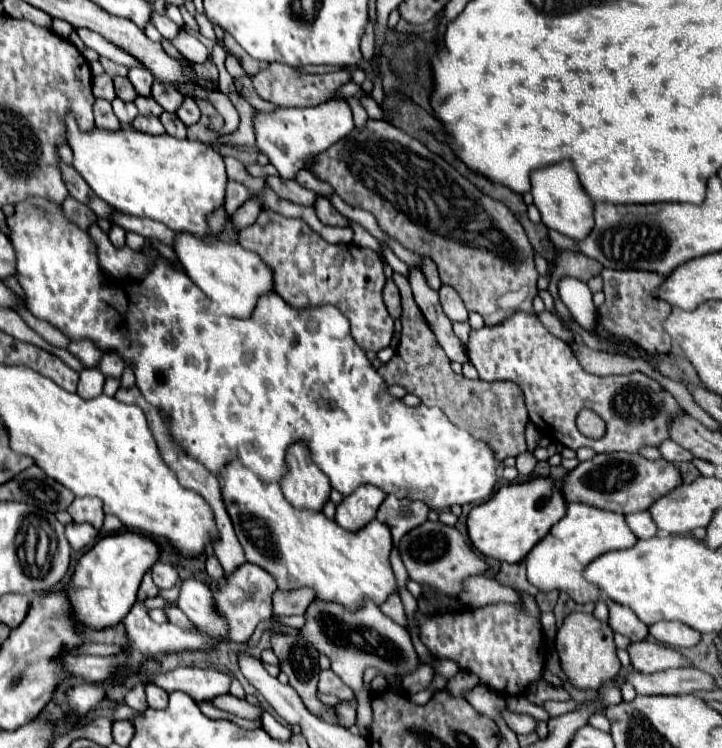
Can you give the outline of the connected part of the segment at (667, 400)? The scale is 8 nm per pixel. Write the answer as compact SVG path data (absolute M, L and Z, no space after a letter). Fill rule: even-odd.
M514 312L506 322L498 324L498 326L492 326L492 328L484 326L480 330L472 330L470 342L468 342L468 358L476 366L482 380L486 380L486 382L510 380L510 382L518 384L524 394L524 402L526 402L530 420L534 422L538 432L572 450L590 446L596 452L604 452L604 454L610 454L610 452L634 452L636 454L640 450L640 446L644 446L644 444L658 446L662 440L666 440L668 438L666 430L668 430L670 418L676 412L680 412L678 402L656 380L648 378L642 372L632 372L626 376L606 376L606 378L584 372L580 362L572 354L570 344L566 344L564 340L550 334L542 326L542 322L538 320L536 314ZM582 408L596 412L606 422L606 434L602 438L594 440L594 438L586 438L584 434L580 434L580 430L576 428L576 416Z

